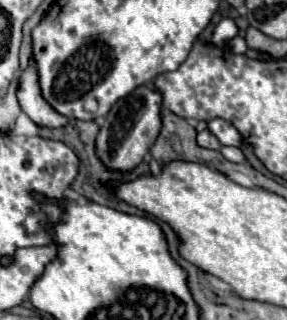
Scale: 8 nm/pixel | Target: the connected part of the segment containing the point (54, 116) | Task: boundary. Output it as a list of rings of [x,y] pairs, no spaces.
[[[33,62],[25,72],[19,74],[19,88],[17,88],[17,100],[21,110],[37,124],[43,128],[65,128],[67,118],[55,112],[41,96],[39,82],[37,82],[37,72],[33,68]]]

